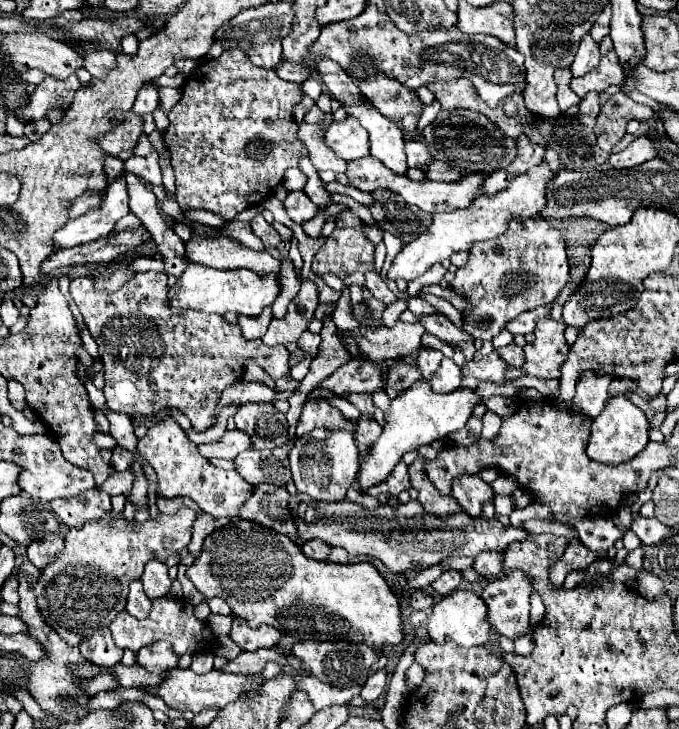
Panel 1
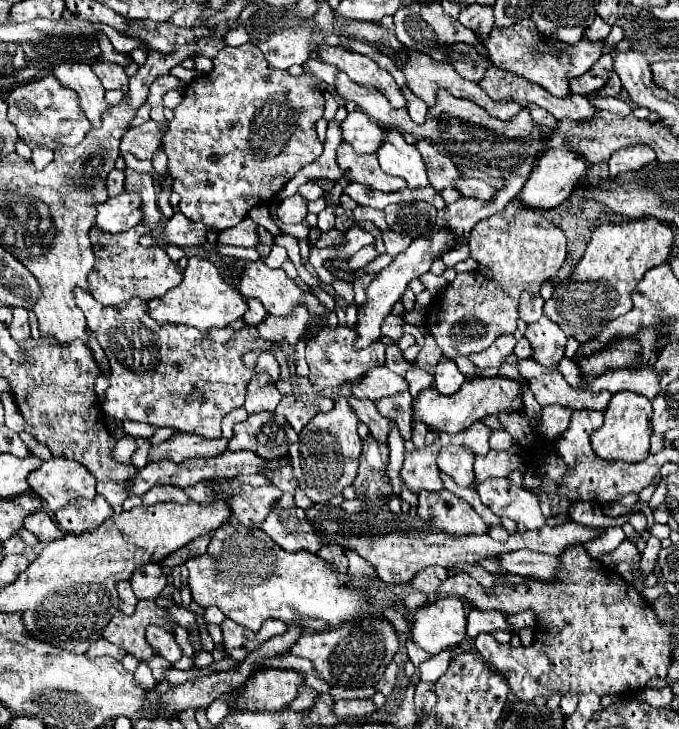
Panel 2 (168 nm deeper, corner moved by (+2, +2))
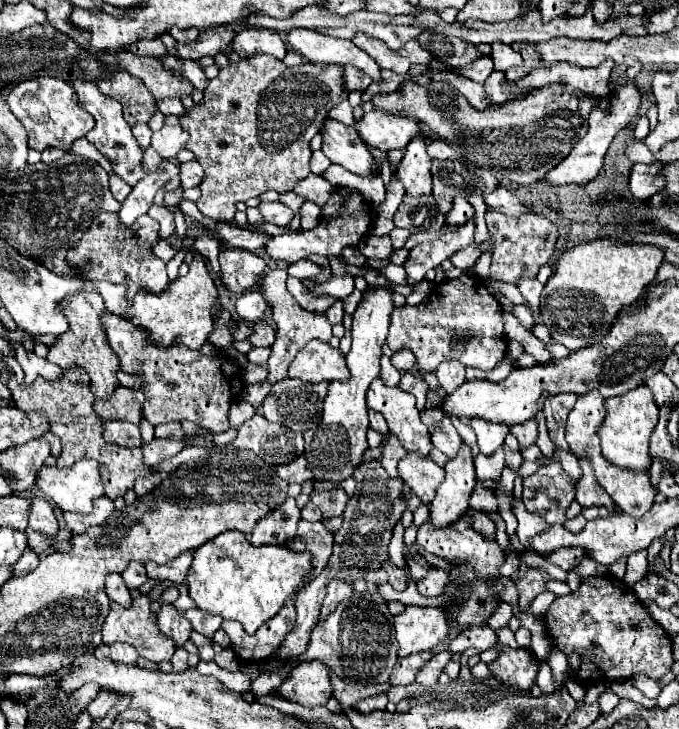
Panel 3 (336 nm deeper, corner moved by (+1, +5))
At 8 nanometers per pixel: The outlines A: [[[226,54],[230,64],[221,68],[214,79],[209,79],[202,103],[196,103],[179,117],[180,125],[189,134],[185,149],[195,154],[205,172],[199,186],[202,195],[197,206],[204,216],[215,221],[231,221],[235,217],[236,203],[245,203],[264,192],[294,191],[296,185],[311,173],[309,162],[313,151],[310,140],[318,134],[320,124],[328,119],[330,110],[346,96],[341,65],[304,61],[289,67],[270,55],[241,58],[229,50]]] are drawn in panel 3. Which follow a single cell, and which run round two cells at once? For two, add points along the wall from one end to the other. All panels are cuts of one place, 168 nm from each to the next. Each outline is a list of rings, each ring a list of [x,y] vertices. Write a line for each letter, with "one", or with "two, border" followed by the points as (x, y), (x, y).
A: one

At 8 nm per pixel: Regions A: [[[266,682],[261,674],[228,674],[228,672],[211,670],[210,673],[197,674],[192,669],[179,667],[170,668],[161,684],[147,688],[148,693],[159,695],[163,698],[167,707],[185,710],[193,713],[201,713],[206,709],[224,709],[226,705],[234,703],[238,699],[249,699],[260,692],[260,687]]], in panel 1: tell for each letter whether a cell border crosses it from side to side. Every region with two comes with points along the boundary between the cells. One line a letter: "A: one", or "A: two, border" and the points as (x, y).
A: one

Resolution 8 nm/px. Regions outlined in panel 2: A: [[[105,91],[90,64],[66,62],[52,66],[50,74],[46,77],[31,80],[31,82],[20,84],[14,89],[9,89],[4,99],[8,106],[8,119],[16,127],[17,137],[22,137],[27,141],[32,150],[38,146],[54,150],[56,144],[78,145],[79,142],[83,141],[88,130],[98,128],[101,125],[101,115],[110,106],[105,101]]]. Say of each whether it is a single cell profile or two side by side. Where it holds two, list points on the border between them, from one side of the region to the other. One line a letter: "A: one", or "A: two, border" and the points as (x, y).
A: two, border (50, 74), (78, 95), (80, 108), (92, 127)

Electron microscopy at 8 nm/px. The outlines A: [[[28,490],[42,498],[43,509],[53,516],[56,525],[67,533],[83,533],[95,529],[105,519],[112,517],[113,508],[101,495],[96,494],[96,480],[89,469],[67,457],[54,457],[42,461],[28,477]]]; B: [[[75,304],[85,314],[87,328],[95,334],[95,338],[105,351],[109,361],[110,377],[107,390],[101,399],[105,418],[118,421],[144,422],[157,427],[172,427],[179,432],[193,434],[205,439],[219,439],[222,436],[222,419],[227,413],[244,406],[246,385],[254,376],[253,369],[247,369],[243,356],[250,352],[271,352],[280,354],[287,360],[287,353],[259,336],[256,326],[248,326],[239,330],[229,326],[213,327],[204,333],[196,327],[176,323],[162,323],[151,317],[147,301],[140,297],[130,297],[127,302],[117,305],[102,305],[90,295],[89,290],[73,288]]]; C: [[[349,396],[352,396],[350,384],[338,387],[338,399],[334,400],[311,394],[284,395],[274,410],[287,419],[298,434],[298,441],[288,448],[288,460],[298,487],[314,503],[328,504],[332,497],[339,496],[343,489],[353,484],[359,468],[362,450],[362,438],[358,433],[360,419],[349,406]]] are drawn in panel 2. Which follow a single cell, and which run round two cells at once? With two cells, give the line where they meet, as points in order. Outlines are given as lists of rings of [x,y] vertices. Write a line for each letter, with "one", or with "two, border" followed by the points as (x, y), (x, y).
A: two, border (95, 493), (93, 497), (72, 498), (51, 513)
B: one
C: two, border (334, 400), (331, 410), (319, 412), (298, 434)

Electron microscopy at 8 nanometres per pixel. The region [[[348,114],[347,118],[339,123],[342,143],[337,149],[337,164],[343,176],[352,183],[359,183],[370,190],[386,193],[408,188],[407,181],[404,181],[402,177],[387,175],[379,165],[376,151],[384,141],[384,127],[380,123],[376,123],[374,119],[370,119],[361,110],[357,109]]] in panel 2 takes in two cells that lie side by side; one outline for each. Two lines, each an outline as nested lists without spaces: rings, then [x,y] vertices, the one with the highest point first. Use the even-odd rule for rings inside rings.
[[[357,109],[348,114],[339,123],[342,142],[348,143],[355,154],[376,153],[384,141],[384,127],[361,110]]]
[[[340,143],[337,149],[337,164],[343,176],[352,183],[365,185],[370,190],[391,193],[408,188],[402,177],[387,175],[381,169],[376,153],[355,154],[348,143]]]

